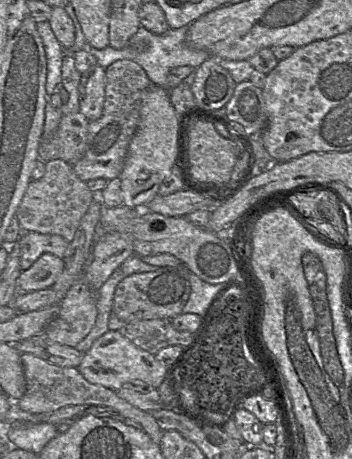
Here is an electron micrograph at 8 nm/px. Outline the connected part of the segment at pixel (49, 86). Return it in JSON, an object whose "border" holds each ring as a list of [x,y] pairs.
{"border":[[[48,20],[39,21],[36,27],[43,41],[46,53],[46,93],[52,95],[56,85],[61,82],[61,66],[64,57],[64,48],[53,33]]]}

